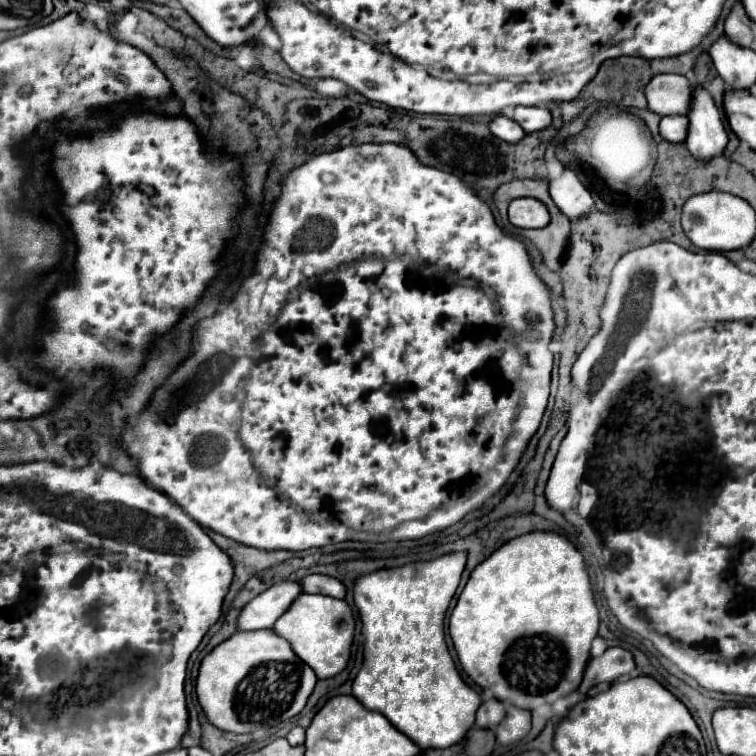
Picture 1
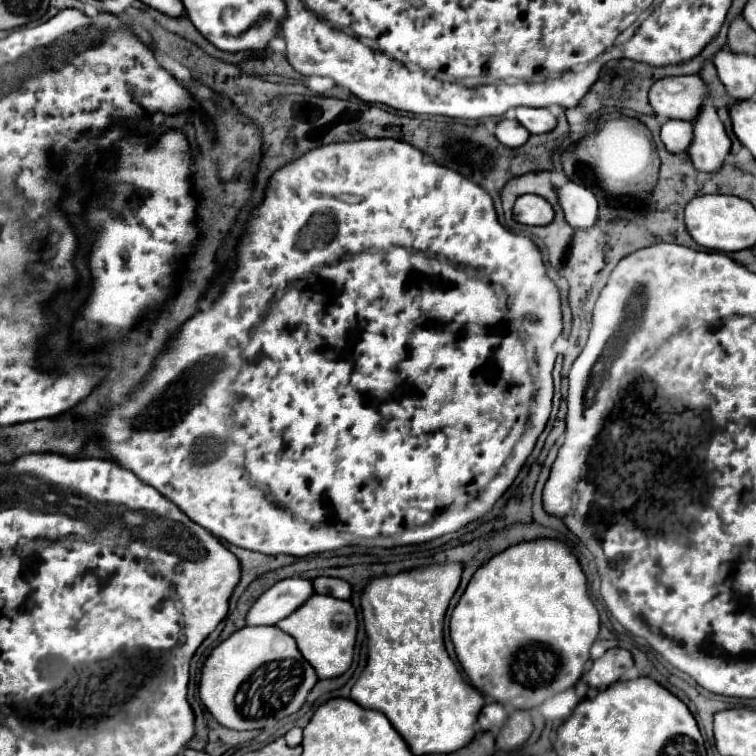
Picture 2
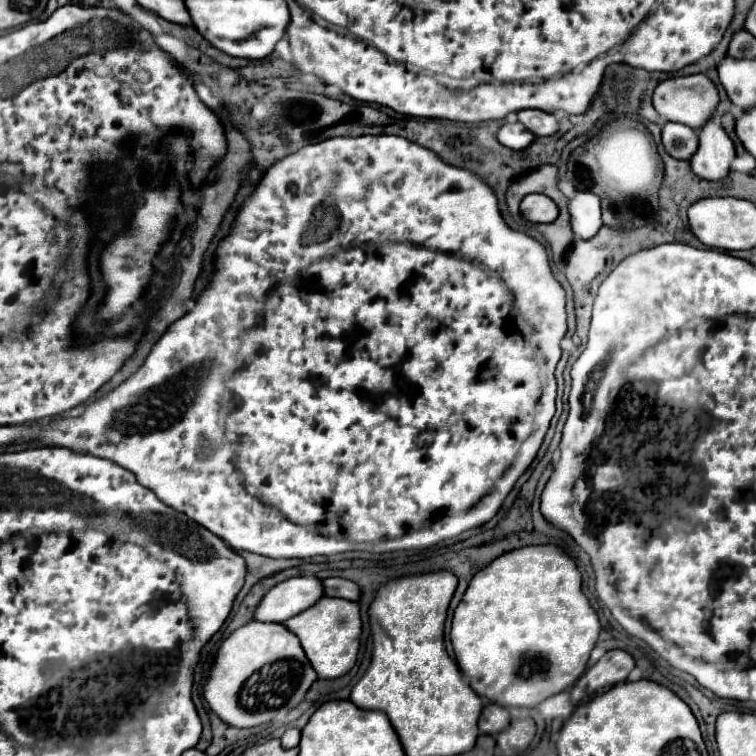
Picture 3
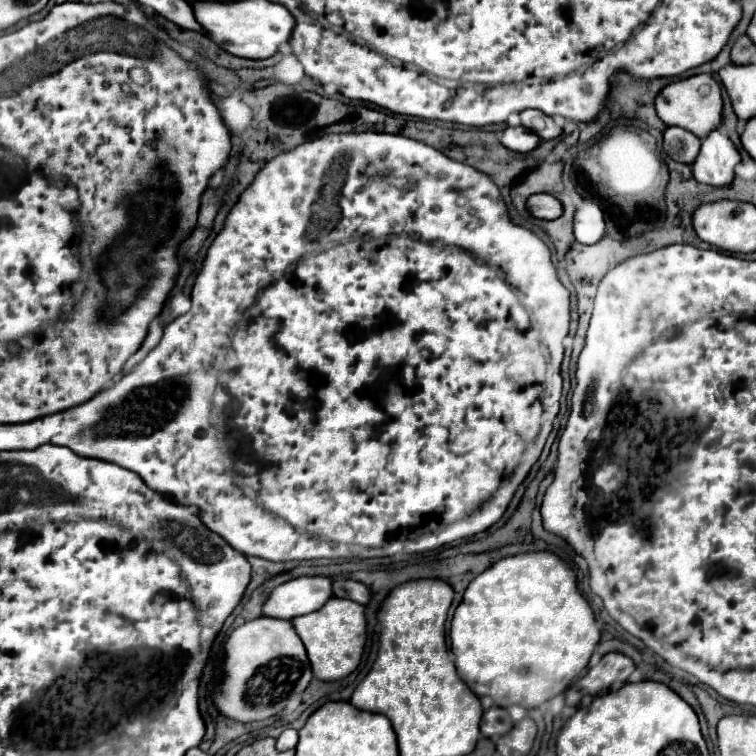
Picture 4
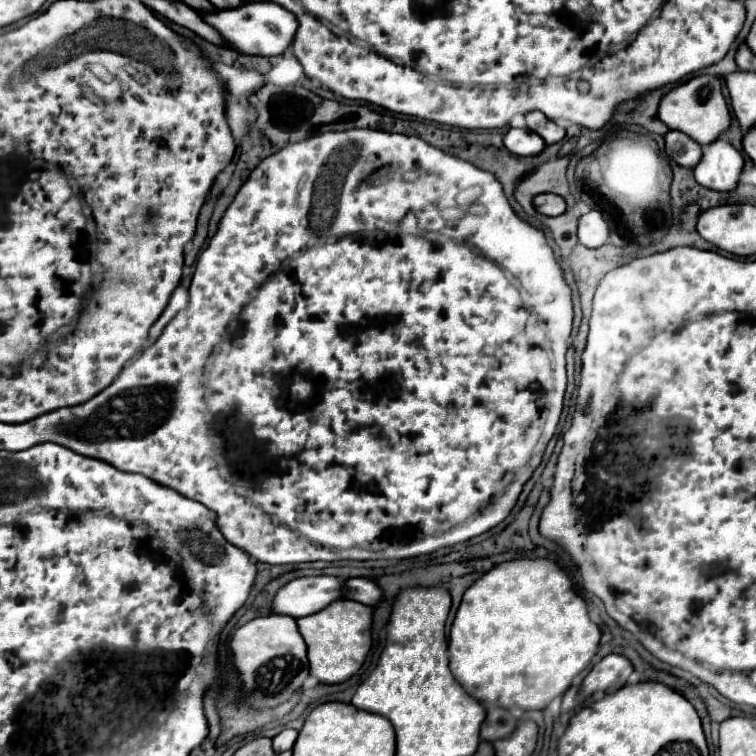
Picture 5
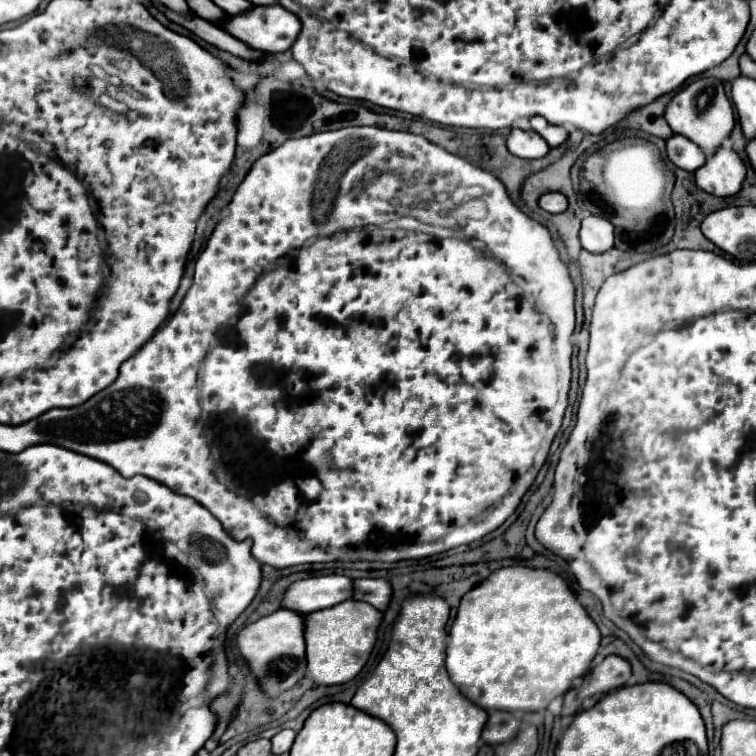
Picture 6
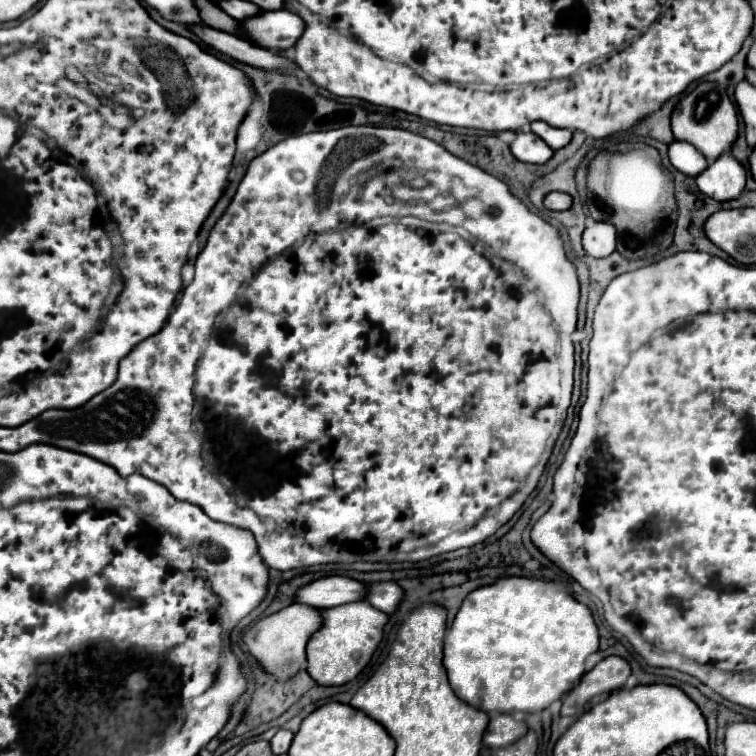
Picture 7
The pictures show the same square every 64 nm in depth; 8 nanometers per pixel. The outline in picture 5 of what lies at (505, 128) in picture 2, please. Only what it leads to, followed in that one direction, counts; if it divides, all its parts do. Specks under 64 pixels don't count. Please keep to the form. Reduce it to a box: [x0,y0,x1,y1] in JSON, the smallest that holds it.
[504,128,544,156]

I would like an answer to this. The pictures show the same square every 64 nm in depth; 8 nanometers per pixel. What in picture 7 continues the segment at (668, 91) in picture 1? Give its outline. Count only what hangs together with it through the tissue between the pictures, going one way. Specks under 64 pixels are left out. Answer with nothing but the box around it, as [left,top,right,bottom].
[672,82,738,162]

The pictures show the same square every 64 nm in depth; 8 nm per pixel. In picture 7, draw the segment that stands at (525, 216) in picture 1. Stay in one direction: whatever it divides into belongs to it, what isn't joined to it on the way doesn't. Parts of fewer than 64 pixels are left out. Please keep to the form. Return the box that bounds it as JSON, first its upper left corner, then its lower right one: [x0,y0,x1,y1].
[544,192,572,210]

